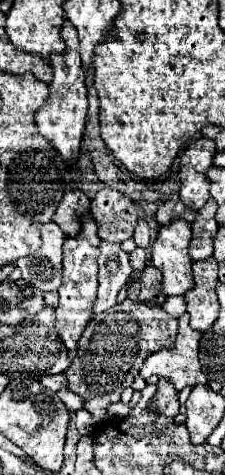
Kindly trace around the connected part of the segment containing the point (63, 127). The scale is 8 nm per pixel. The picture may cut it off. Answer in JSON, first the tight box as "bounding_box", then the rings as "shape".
{"bounding_box":[36,21,88,165],"shape":[[[66,21],[62,27],[62,39],[66,43],[66,49],[62,55],[52,55],[52,69],[54,79],[50,83],[50,97],[38,109],[36,113],[36,127],[42,137],[46,137],[52,147],[60,153],[60,157],[68,165],[76,165],[80,157],[80,145],[84,137],[84,123],[88,113],[88,97],[86,97],[86,85],[84,85],[84,69],[80,63],[80,51],[78,51],[78,35],[76,29]]]}

